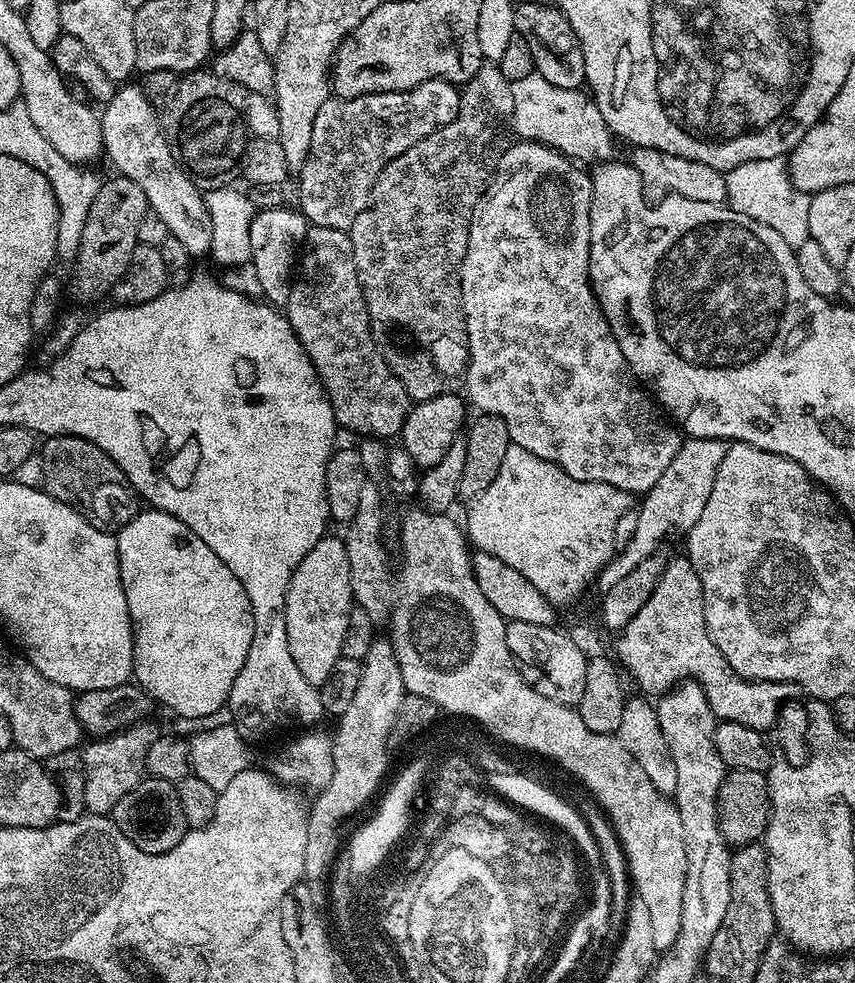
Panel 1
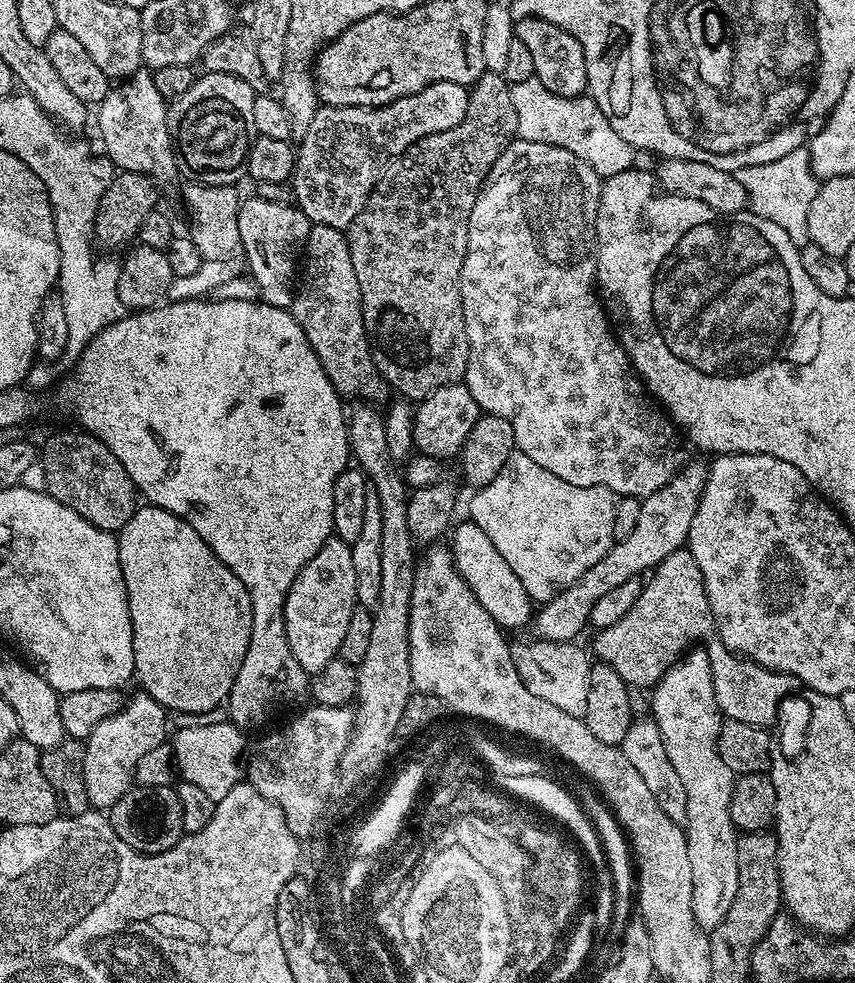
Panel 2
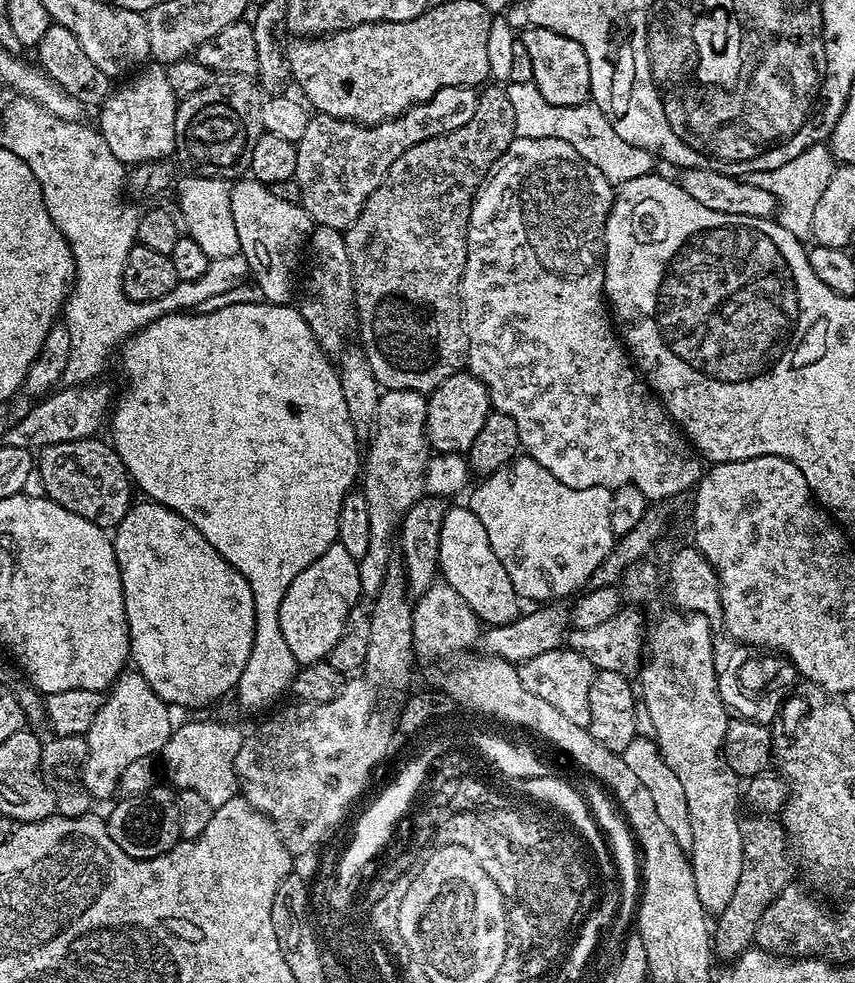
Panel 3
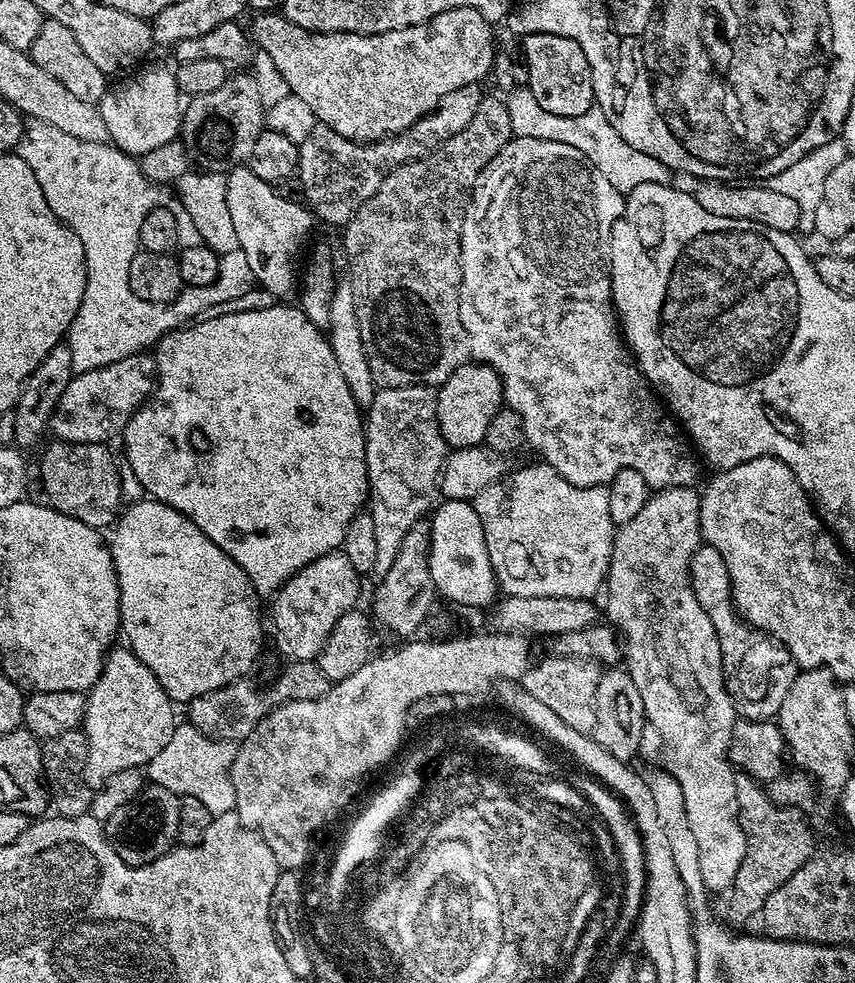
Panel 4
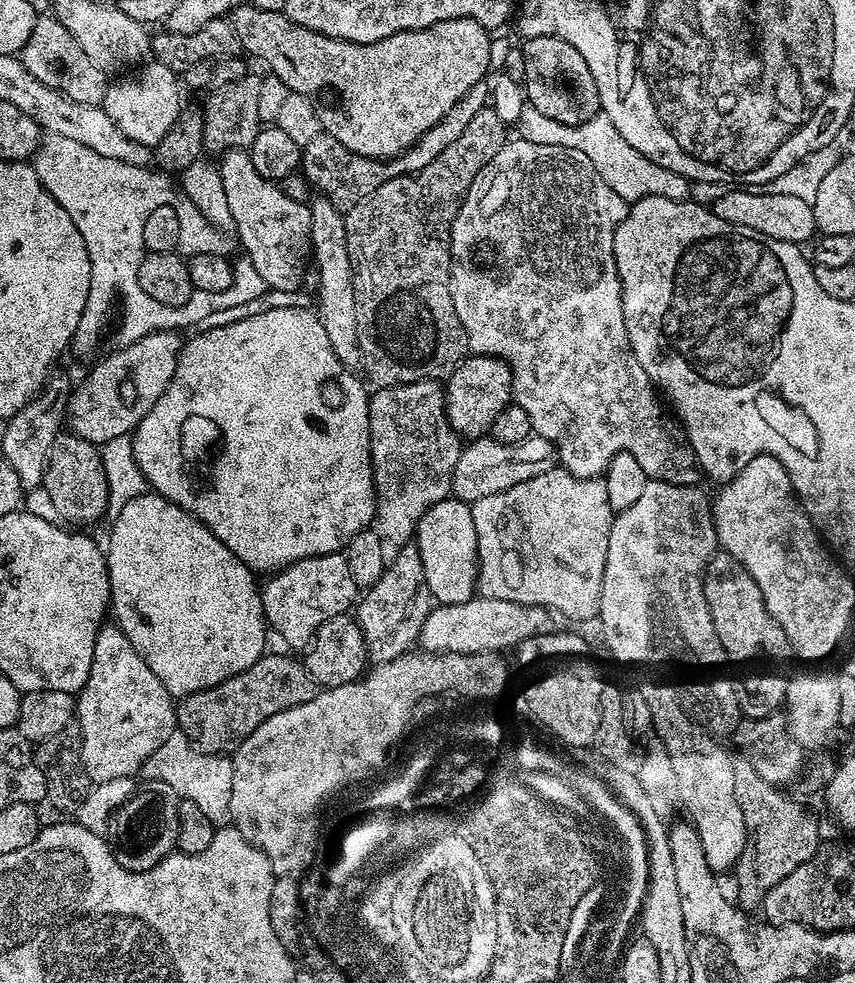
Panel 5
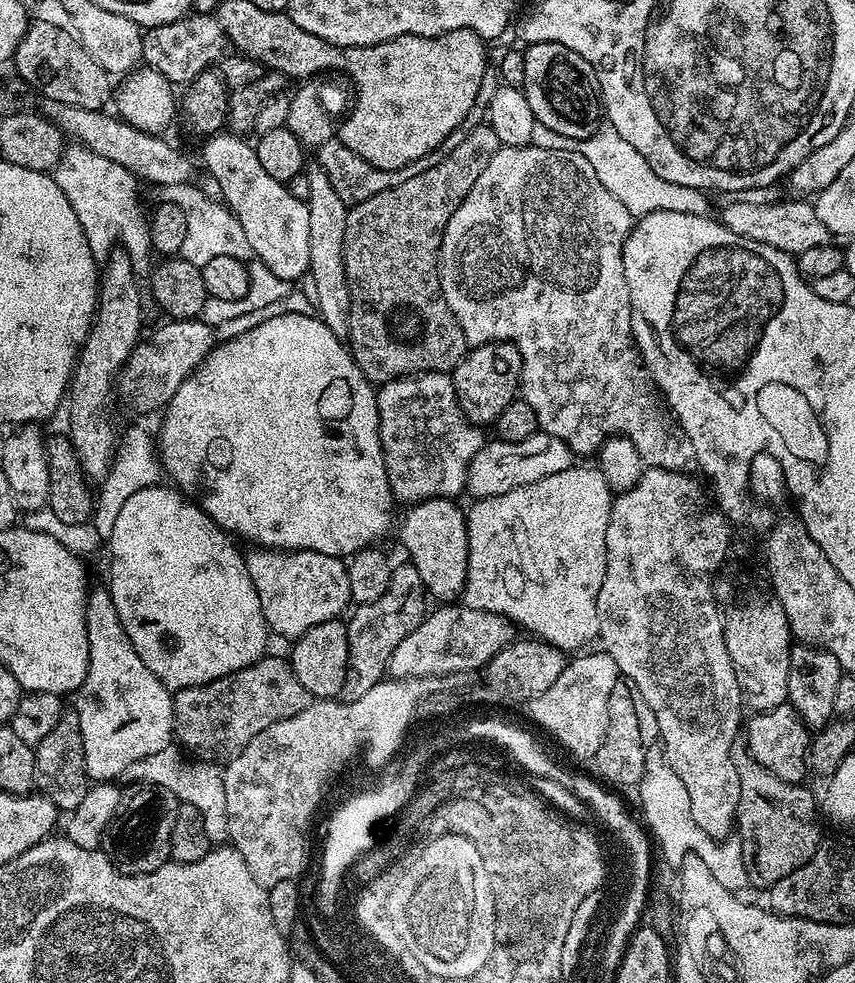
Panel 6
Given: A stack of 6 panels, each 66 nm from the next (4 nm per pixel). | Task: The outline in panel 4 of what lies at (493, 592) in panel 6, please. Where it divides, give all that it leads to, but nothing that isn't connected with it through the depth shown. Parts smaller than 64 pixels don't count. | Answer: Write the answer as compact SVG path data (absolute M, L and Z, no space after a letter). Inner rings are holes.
M535 462L526 468L520 468L517 472L509 471L500 480L490 486L486 486L474 499L478 518L482 518L482 530L486 534L486 550L490 554L490 566L494 568L496 583L499 591L504 596L517 596L518 598L580 598L582 600L592 600L595 592L601 591L608 574L608 563L612 561L612 538L614 535L614 525L610 518L610 498L607 487L583 488L574 486L558 474L549 464Z

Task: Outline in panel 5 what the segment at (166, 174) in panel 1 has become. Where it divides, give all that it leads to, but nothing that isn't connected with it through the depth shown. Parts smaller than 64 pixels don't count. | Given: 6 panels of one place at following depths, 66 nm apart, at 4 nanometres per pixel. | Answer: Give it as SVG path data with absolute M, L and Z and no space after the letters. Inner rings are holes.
M144 62L117 80L120 80L117 84L116 81L109 83L102 105L106 114L110 114L114 126L118 126L118 130L122 130L126 138L134 138L134 142L142 142L149 146L162 142L166 130L174 126L182 111L182 103L180 104L182 84L177 72L170 70L170 66Z

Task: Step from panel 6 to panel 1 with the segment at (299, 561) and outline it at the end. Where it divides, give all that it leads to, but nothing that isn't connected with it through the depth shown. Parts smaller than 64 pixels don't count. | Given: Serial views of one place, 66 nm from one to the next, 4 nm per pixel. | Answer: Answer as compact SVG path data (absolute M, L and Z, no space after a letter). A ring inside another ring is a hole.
M325 534L318 542L318 546L314 546L314 550L310 550L310 554L306 554L302 562L298 562L290 578L290 586L286 590L286 602L284 603L286 642L290 642L290 654L294 654L294 663L298 666L298 670L302 670L302 674L306 674L308 681L317 686L324 684L326 678L330 678L334 670L334 662L338 662L341 658L340 651L342 650L342 638L346 638L348 612L354 606L348 551L343 539L339 535L337 537L332 535Z

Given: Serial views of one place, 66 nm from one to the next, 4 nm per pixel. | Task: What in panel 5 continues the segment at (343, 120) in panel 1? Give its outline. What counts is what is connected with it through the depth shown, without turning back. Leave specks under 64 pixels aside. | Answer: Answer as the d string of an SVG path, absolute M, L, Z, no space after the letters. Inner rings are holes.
M484 82L476 84L454 106L454 110L450 110L450 114L446 114L446 118L442 118L442 122L438 122L430 130L426 130L426 134L422 134L422 138L417 144L407 148L401 156L392 157L391 160L371 160L365 156L359 156L346 150L346 146L342 146L342 142L338 142L338 138L321 134L313 138L309 144L303 145L302 171L305 178L308 179L308 183L319 195L325 196L334 207L347 210L358 202L362 202L362 198L374 194L374 190L378 190L378 186L382 186L382 182L395 176L421 172L427 164L434 162L434 158L438 158L438 154L442 154L442 150L446 150L446 146L451 146L464 133L466 126L470 126L470 122L474 119L474 114L478 114L478 110L486 107L489 100L489 85Z

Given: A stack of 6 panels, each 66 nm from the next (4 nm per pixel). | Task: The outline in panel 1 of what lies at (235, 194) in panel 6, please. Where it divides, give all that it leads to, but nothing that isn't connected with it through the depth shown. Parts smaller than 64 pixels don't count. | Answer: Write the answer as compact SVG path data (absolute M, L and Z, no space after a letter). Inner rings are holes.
M288 206L281 208L266 208L257 211L252 217L249 228L250 262L254 270L258 270L258 282L263 299L273 306L287 305L292 285L290 277L298 260L298 253L308 233L309 223L304 219L303 212L291 210Z

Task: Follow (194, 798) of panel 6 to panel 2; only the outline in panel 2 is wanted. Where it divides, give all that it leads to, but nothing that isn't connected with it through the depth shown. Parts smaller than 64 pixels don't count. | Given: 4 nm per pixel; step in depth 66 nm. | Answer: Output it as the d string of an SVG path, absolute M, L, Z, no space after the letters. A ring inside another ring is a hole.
M223 722L224 724L188 723L192 724L178 729L177 732L175 729L170 740L179 779L198 786L211 800L218 801L226 798L226 794L230 794L230 790L234 790L234 786L242 780L242 757L246 752L245 733L231 722Z

